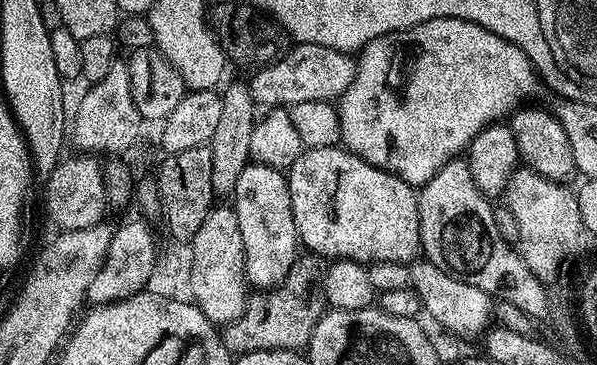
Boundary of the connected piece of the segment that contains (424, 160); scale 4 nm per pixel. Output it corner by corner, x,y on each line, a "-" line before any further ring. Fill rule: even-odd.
431,18
419,26
411,26
404,28
401,32
392,32
386,36
375,38
361,49
356,61
355,78
351,82
351,86
347,86
347,90
341,95
341,99
336,105
337,117
341,123
341,144
371,166
394,172
399,178
403,178
403,182
414,186
431,182
431,178
435,178
437,171
449,160
458,159
468,149
469,143
484,128
504,121
506,117
522,107
521,95
524,92
535,91
537,84
539,85
539,73
530,62
529,56
521,48
499,38
499,34
491,34
491,30
483,30
483,26
479,26
475,22
467,22
463,18

